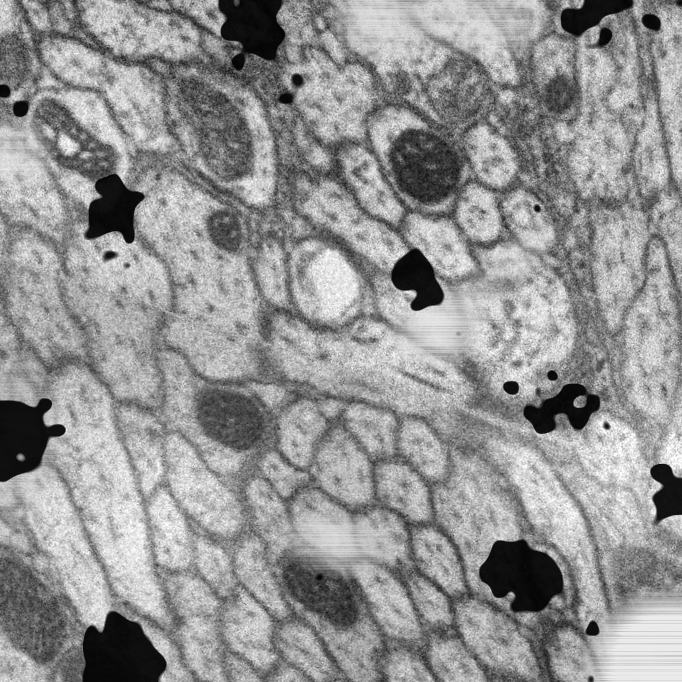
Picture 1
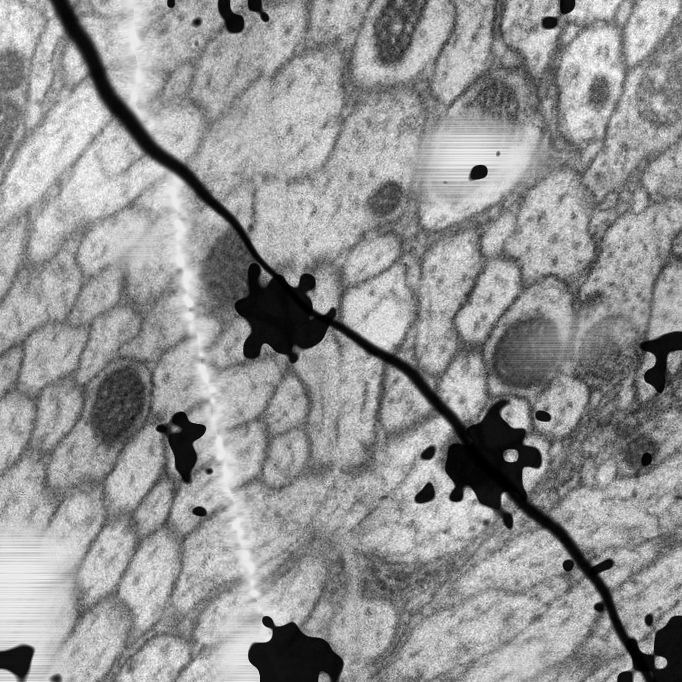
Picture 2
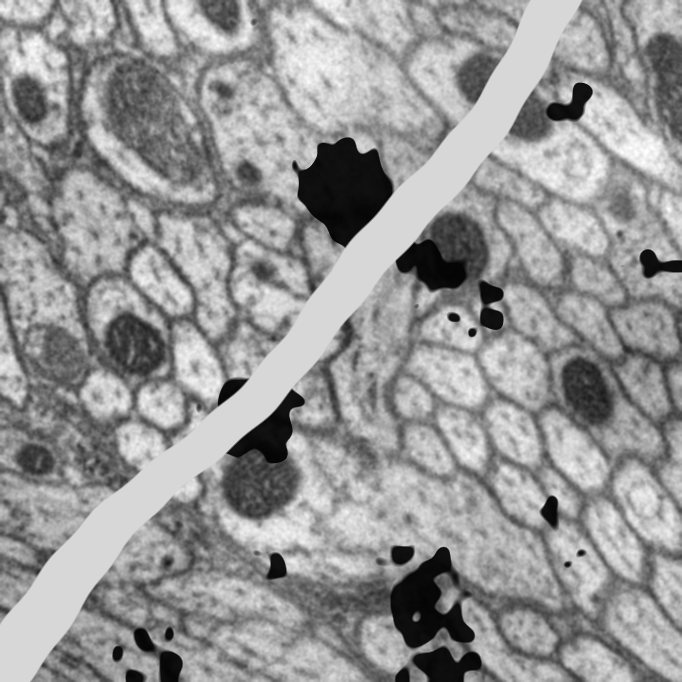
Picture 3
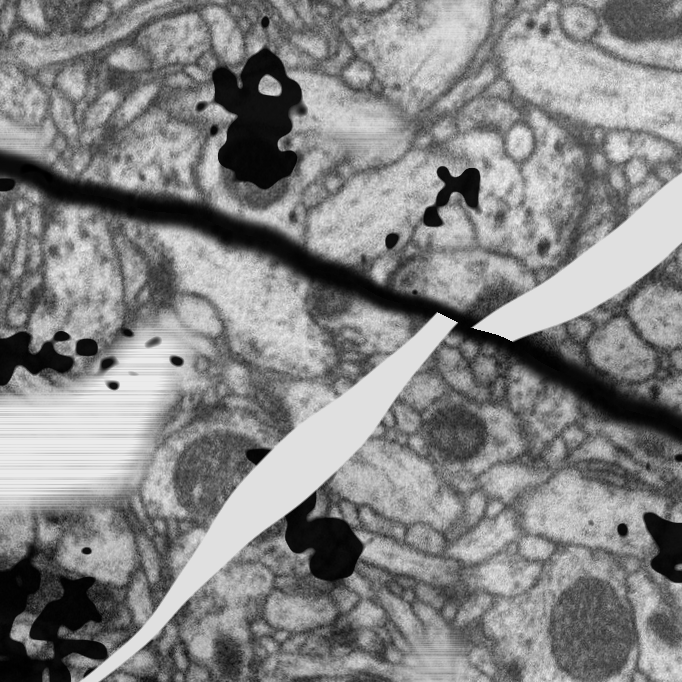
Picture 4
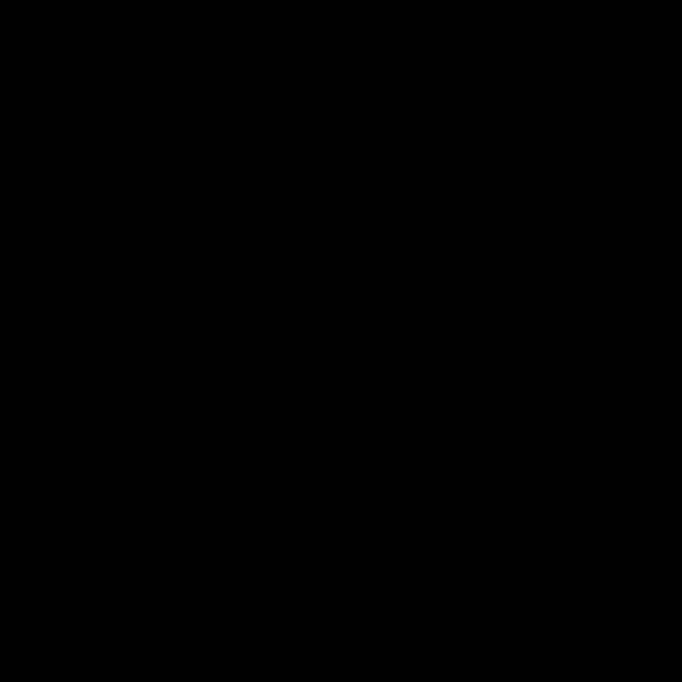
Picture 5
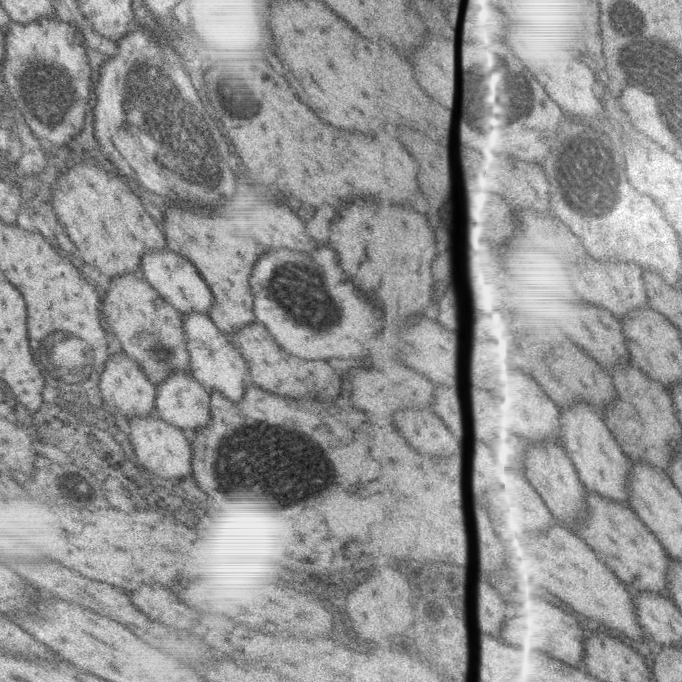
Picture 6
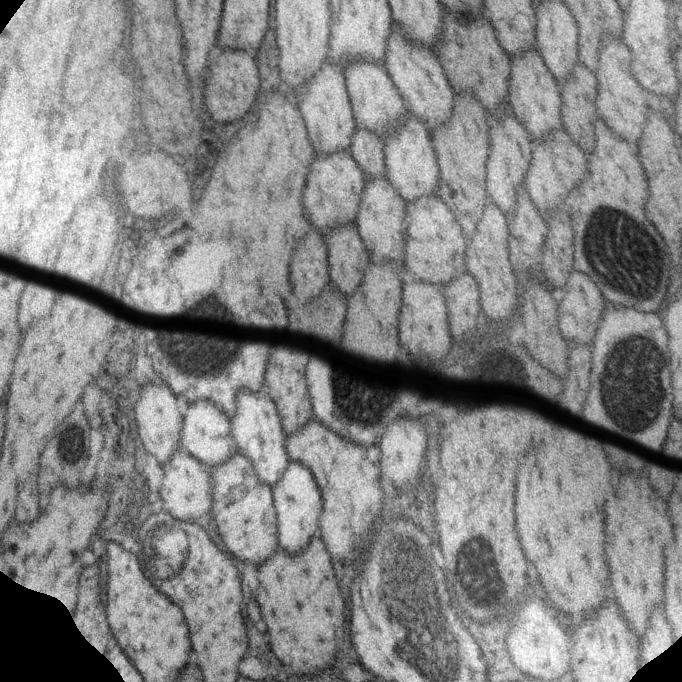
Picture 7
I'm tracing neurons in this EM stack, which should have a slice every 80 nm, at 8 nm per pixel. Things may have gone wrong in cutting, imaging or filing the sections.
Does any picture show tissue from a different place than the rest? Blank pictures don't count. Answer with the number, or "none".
4

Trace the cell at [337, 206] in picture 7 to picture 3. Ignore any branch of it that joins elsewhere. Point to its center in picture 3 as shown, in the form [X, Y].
[521, 494]

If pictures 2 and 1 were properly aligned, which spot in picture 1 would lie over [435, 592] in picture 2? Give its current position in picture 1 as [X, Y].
[601, 369]

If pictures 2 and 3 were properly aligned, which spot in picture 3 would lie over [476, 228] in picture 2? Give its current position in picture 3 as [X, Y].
[168, 220]

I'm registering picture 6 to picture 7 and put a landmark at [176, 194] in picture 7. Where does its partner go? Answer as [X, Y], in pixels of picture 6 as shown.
[388, 576]

